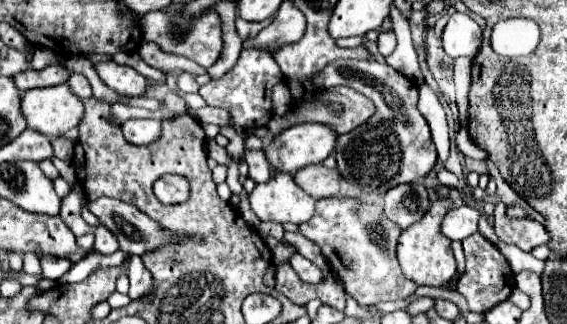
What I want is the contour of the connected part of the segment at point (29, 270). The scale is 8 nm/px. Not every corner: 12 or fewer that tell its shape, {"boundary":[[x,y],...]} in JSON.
{"boundary":[[36,253],[23,255],[23,270],[41,275],[40,258]]}

